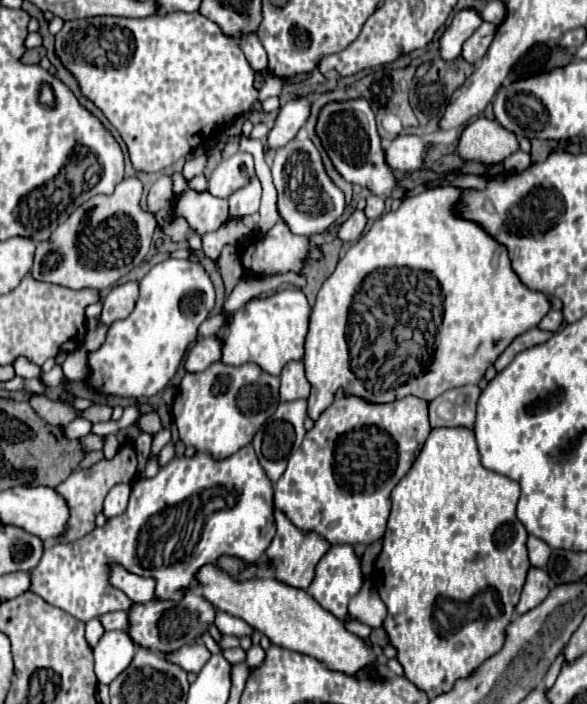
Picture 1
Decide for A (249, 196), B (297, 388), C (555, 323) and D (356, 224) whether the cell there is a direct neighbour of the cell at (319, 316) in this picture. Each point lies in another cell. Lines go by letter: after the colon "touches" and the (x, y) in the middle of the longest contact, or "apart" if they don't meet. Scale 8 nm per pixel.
A: apart
B: touches (307, 378)
C: touches (544, 316)
D: touches (361, 235)

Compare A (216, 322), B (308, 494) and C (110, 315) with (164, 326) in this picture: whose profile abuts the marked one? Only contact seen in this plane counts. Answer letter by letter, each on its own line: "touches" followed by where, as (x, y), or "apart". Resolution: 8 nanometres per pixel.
A: touches (200, 324)
B: apart
C: touches (132, 310)

